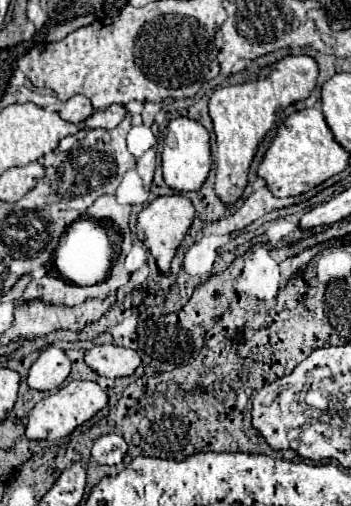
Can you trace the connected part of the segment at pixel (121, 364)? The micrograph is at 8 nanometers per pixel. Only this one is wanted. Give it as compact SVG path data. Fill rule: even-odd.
M96 344L90 350L86 350L84 362L100 376L120 378L134 374L134 370L140 366L142 360L140 354L130 348L116 344Z

